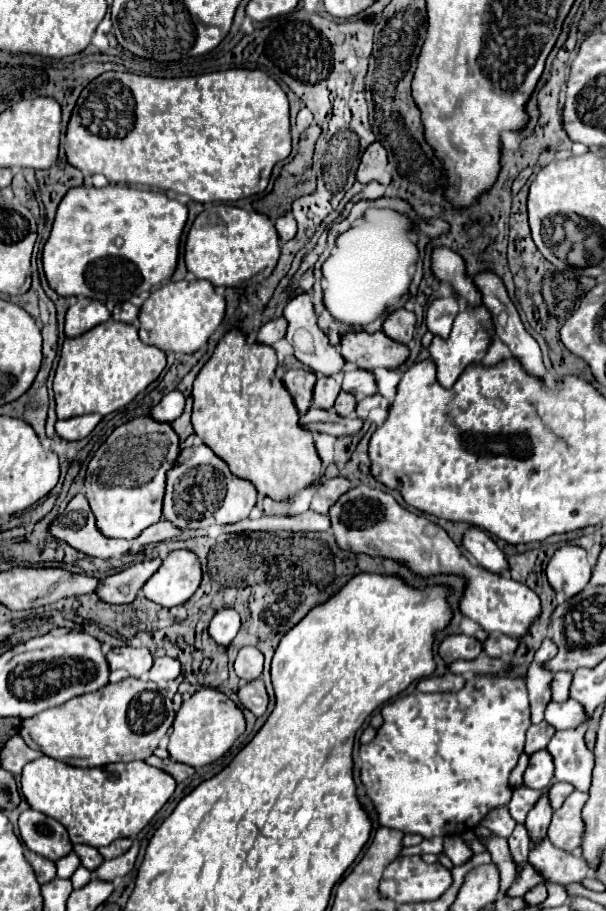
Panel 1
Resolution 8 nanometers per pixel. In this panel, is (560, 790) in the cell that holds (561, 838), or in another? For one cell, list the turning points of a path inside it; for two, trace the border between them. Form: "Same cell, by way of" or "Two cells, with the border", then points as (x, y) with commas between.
Two cells, with the border (553, 810), (557, 810), (558, 808), (560, 808), (560, 806), (562, 806), (562, 804), (566, 801), (566, 798), (572, 792), (574, 792), (575, 789)

